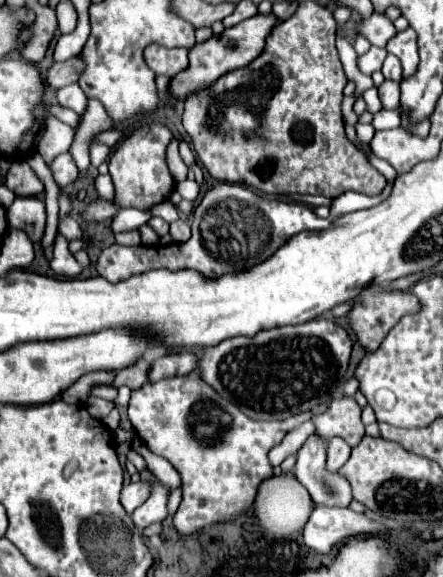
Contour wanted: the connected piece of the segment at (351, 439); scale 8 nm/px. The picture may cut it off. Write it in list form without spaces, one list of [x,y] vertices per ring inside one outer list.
[[[356,401],[330,403],[328,411],[312,417],[316,435],[324,441],[342,437],[350,447],[356,447],[364,437],[364,423],[360,421],[360,407]]]

